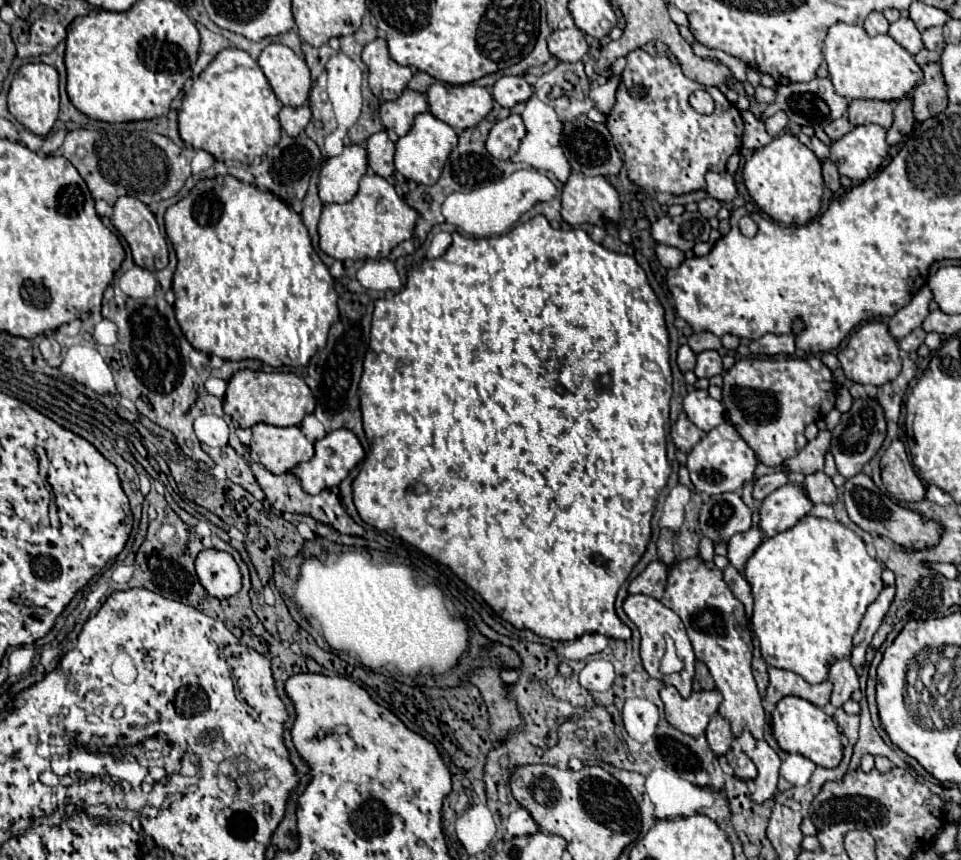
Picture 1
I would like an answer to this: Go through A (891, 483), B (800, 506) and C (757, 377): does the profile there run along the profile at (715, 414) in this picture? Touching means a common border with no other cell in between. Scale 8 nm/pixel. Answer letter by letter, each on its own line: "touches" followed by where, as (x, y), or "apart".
A: apart
B: apart
C: touches (724, 410)

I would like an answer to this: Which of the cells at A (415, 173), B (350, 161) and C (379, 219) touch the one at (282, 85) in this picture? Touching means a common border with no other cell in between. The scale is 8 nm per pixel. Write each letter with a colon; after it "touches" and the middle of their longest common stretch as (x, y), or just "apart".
A: apart
B: apart
C: apart

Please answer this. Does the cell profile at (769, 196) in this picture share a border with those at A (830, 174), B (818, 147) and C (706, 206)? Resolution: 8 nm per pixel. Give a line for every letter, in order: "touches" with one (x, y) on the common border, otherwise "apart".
A: touches (821, 174)
B: touches (808, 148)
C: apart

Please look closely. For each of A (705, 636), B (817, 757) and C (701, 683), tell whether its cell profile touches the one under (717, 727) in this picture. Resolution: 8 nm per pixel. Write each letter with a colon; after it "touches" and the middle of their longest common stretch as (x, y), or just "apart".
A: touches (728, 722)
B: apart
C: apart

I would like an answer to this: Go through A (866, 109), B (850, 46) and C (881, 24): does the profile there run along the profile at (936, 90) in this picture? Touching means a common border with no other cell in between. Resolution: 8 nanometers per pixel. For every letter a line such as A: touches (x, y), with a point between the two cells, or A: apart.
A: apart
B: touches (918, 83)
C: apart

